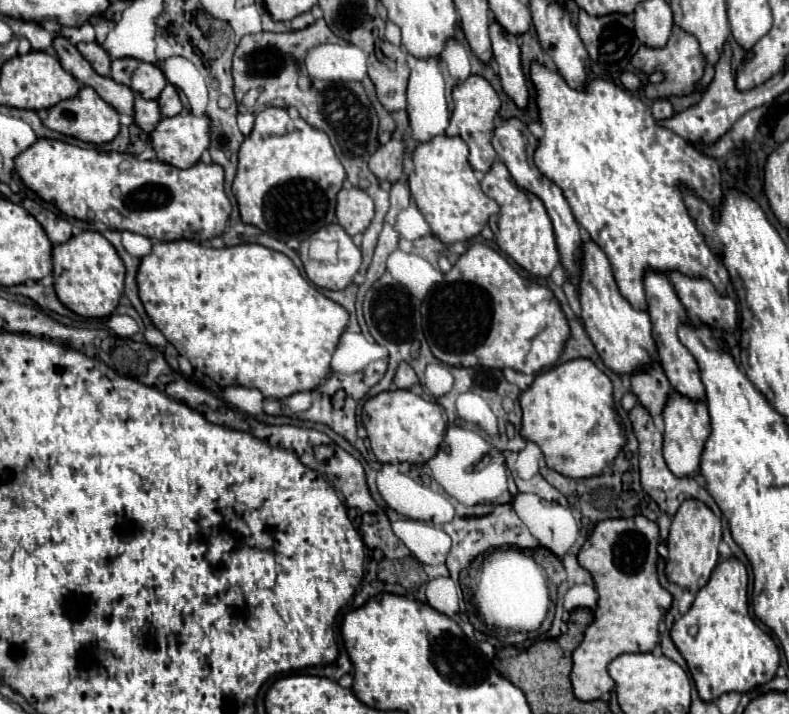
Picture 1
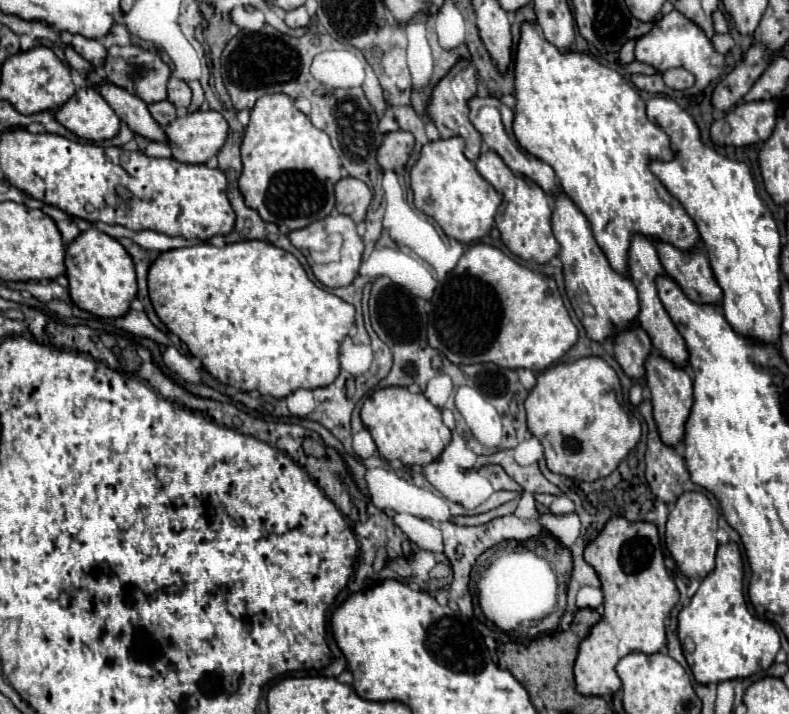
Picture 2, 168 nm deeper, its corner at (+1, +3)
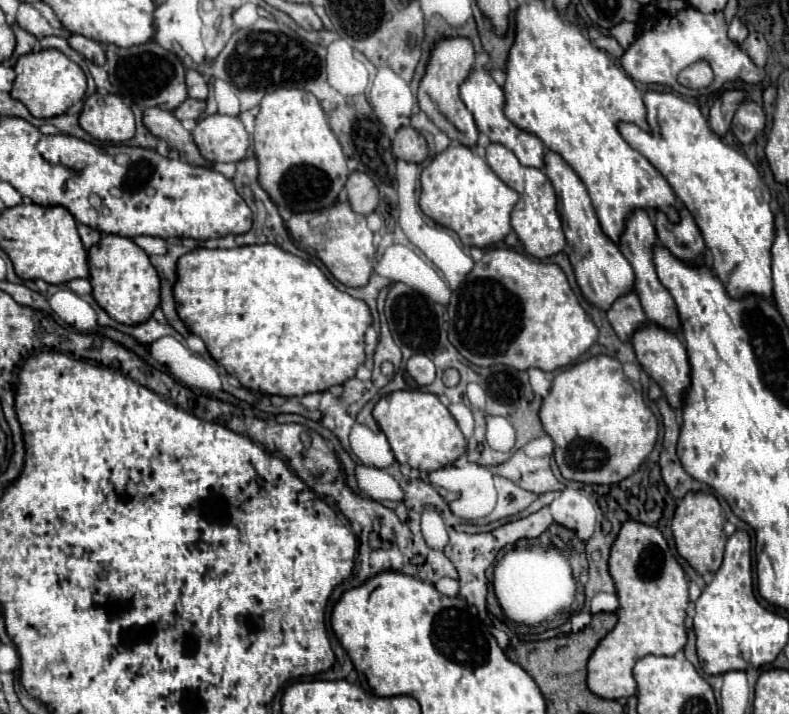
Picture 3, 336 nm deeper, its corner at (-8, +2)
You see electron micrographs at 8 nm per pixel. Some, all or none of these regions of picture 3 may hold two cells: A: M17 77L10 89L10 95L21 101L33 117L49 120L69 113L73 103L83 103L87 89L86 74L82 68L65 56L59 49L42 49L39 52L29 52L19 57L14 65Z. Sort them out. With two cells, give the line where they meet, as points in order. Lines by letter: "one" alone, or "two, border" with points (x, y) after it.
A: one

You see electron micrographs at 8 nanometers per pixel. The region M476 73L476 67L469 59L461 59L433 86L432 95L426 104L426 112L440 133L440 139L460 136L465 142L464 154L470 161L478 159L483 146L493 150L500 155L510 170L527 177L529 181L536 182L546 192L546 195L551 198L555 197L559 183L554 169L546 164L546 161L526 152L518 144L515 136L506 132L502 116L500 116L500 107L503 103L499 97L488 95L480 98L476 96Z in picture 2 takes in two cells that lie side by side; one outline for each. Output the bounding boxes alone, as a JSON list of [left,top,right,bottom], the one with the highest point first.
[[426,59,482,161],[468,95,559,197]]

